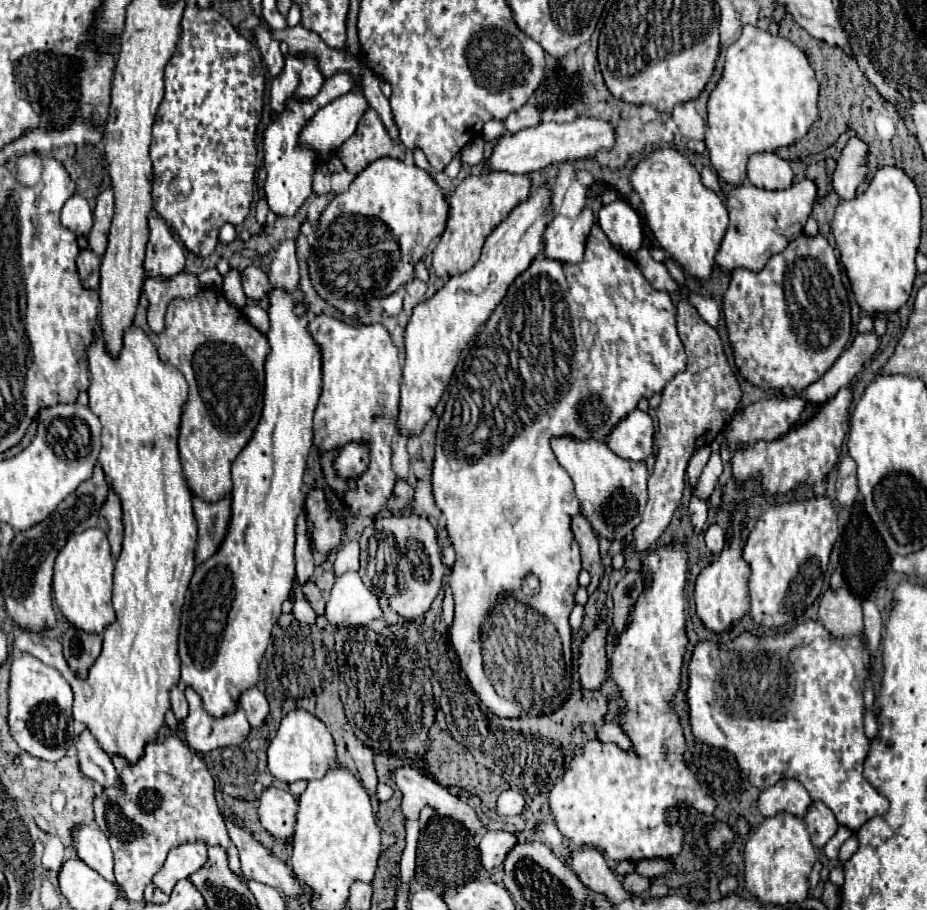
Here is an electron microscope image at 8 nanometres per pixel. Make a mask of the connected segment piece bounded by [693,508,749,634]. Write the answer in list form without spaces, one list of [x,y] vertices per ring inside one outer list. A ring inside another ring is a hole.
[[[739,508],[735,516],[735,532],[729,534],[729,544],[721,552],[719,558],[715,558],[699,576],[695,584],[695,610],[699,620],[707,630],[713,634],[725,634],[731,626],[735,626],[747,612],[749,612],[749,564],[741,558],[743,540],[741,540],[741,526],[745,520],[745,508]]]

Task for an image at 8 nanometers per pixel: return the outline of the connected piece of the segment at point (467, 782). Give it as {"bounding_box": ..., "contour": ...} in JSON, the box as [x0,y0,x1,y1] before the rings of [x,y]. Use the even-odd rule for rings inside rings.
{"bounding_box":[417,710,509,810],"contour":[[[437,710],[435,724],[433,724],[431,730],[429,730],[429,740],[431,740],[431,746],[429,746],[427,754],[425,754],[423,758],[421,758],[421,756],[417,756],[417,758],[421,760],[421,764],[423,764],[425,768],[429,768],[431,778],[433,778],[435,782],[443,784],[443,786],[459,786],[459,788],[463,788],[463,790],[469,790],[471,794],[479,796],[481,802],[483,802],[489,810],[495,810],[497,796],[499,796],[503,790],[509,790],[509,784],[507,784],[501,776],[489,772],[485,766],[477,764],[475,758],[473,758],[471,754],[467,754],[467,750],[465,750],[459,742],[455,742],[455,740],[451,738],[451,732],[447,730],[447,724],[445,724],[445,714],[443,714],[441,710]]]}

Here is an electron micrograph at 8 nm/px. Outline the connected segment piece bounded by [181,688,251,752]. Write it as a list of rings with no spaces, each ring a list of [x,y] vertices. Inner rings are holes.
[[[185,688],[185,696],[189,702],[189,714],[181,724],[185,740],[195,752],[211,752],[221,746],[235,746],[249,736],[251,726],[241,708],[237,708],[237,712],[231,716],[213,718],[203,710],[201,698],[195,694],[195,690]]]

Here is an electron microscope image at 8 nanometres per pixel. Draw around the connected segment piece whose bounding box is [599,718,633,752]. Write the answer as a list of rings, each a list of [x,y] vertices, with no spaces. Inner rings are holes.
[[[607,718],[607,720],[605,720],[605,724],[601,726],[601,730],[599,730],[599,738],[601,738],[603,742],[617,744],[623,752],[631,752],[631,750],[633,750],[631,740],[627,738],[627,734],[621,730],[621,726],[619,726],[619,724],[613,724],[613,722],[611,722],[611,718]]]

